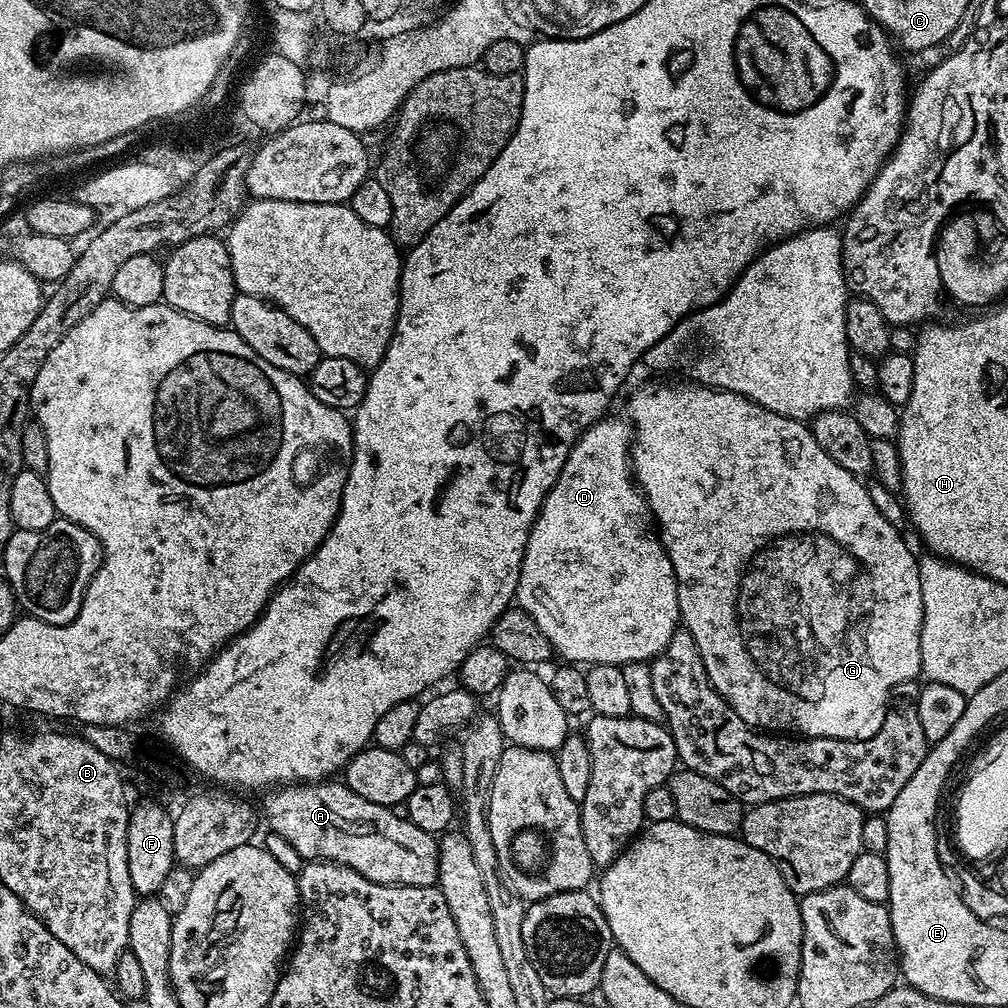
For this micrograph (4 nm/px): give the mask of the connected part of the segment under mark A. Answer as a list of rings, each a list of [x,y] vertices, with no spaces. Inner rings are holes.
[[[313,782],[310,784],[285,784],[277,787],[275,790],[269,791],[268,796],[264,800],[264,816],[268,819],[267,827],[271,831],[277,832],[286,838],[296,849],[298,854],[303,857],[305,861],[311,862],[314,860],[329,860],[335,864],[342,866],[350,866],[350,870],[358,870],[358,874],[362,874],[366,878],[370,878],[370,882],[378,882],[379,884],[401,884],[402,886],[422,886],[423,888],[430,888],[436,884],[438,878],[438,850],[440,845],[437,837],[433,833],[426,830],[418,830],[418,826],[414,826],[403,815],[400,816],[399,811],[392,808],[383,808],[380,804],[374,802],[366,802],[366,798],[362,798],[358,794],[354,794],[354,790],[350,790],[348,785],[343,782]]]

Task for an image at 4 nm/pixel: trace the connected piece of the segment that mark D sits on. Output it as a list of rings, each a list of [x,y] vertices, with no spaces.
[[[605,415],[603,418],[590,425],[580,433],[578,439],[572,444],[570,454],[560,471],[560,477],[554,482],[554,486],[546,494],[546,498],[540,507],[540,513],[536,516],[534,526],[528,535],[526,550],[522,558],[522,570],[516,587],[515,603],[524,609],[534,622],[538,622],[538,630],[550,638],[553,653],[564,662],[571,662],[577,666],[591,666],[593,664],[615,664],[623,666],[628,663],[651,662],[656,659],[660,651],[670,642],[670,638],[678,630],[681,623],[680,607],[678,606],[678,586],[674,566],[666,554],[664,544],[660,541],[657,531],[658,525],[652,519],[652,512],[648,508],[648,502],[640,491],[632,470],[630,449],[632,447],[632,425],[623,415]]]

